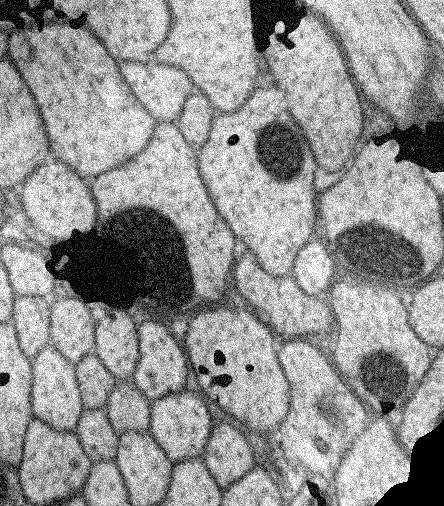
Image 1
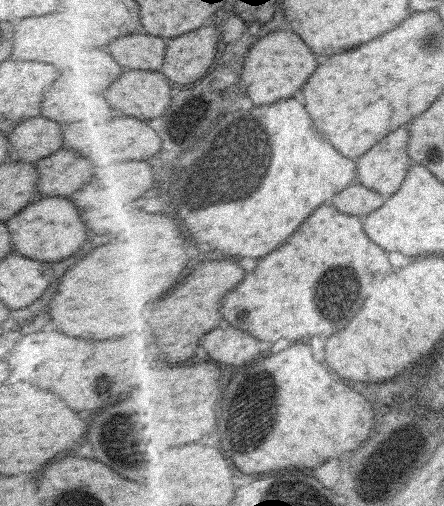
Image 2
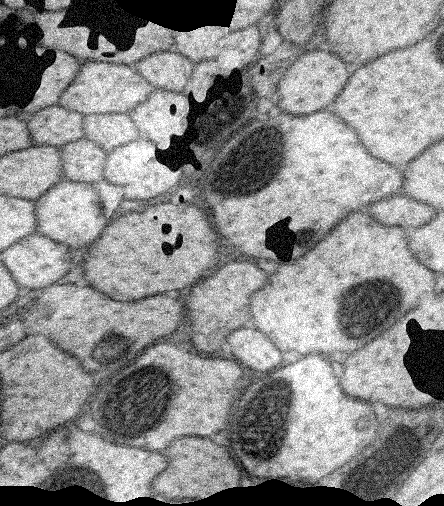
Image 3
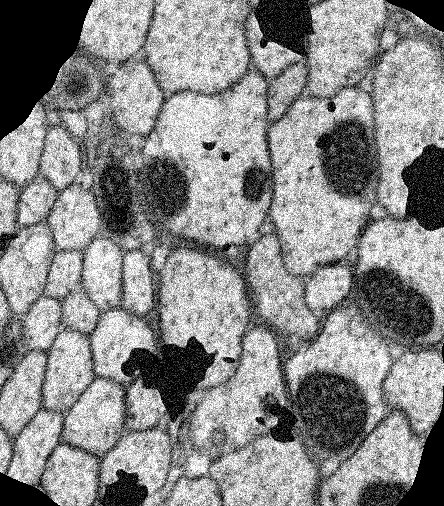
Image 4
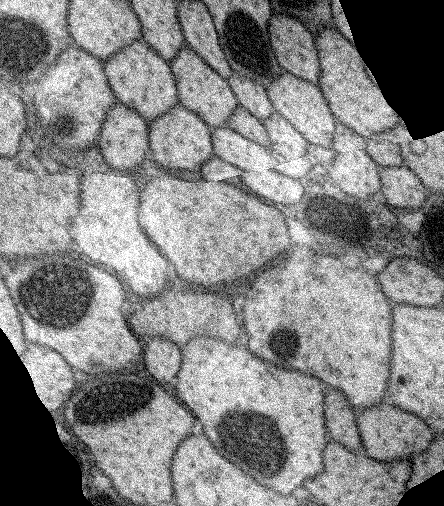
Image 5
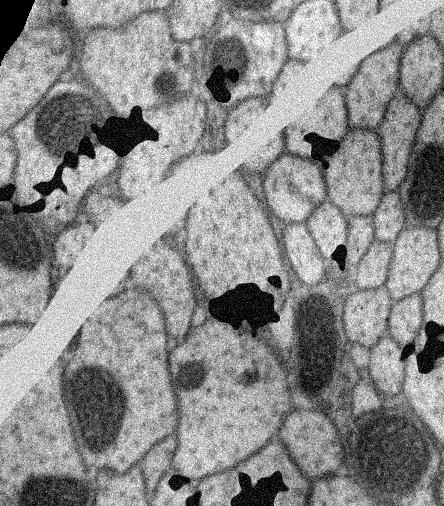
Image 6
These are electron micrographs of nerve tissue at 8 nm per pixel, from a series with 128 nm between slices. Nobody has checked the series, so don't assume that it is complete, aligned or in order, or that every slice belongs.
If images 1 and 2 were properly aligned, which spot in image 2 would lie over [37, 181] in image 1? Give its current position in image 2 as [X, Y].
[283, 43]

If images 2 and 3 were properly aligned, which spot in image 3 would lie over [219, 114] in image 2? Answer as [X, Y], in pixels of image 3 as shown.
[236, 114]

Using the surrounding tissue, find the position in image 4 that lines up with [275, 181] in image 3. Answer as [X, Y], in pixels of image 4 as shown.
[191, 183]

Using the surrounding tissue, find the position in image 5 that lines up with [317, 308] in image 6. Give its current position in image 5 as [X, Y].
[321, 215]

